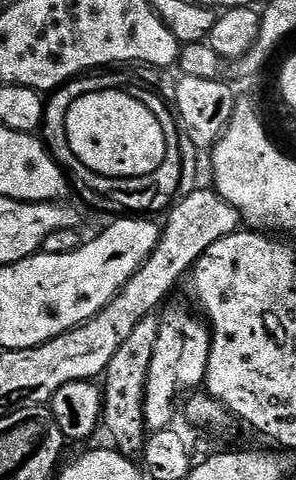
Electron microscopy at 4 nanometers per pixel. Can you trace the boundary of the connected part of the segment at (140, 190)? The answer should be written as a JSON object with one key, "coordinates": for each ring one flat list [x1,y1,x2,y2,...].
{"coordinates":[[133,88,132,96,138,99,145,107,151,109,152,114,163,127,164,140,167,142,167,152,164,153,163,163,155,172,148,173,147,176,135,176,129,178,115,178,95,172,87,168,78,160,74,153,71,154,71,162,65,162,61,158,56,158,56,162,69,175,70,183,73,185,75,194,93,210,101,210,109,216,133,216,142,214,145,216,157,216,157,213,164,213,172,207,179,193,180,178,182,176,183,151,179,144,180,127,177,124,176,115,170,105,157,94]]}

